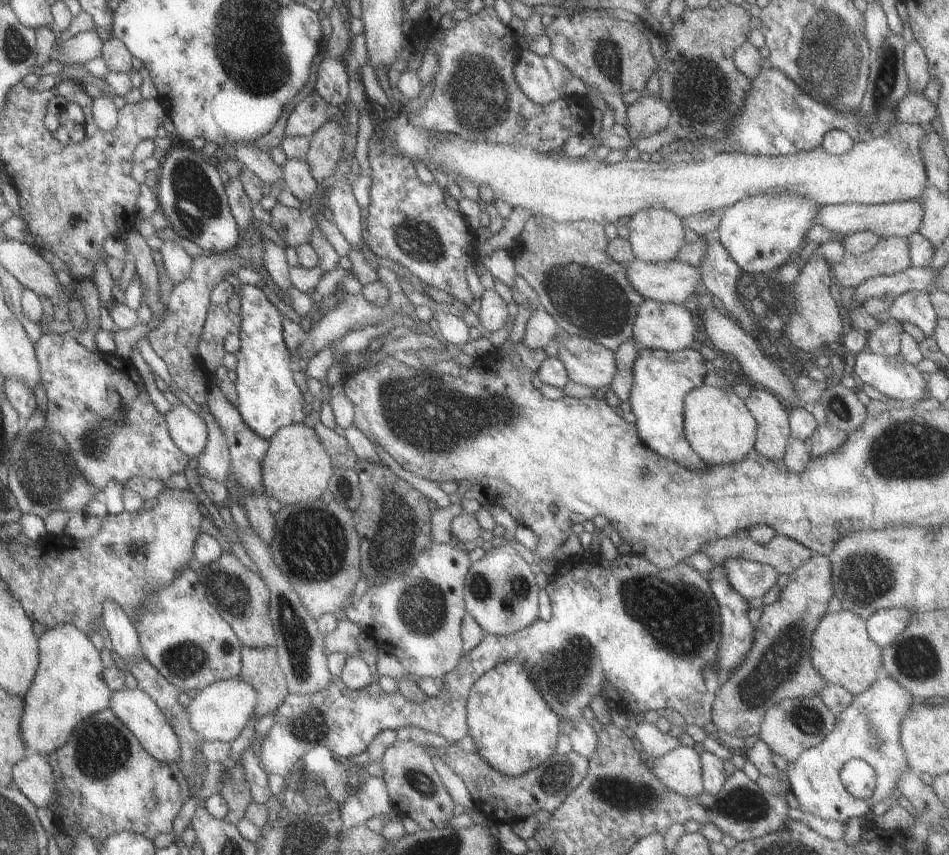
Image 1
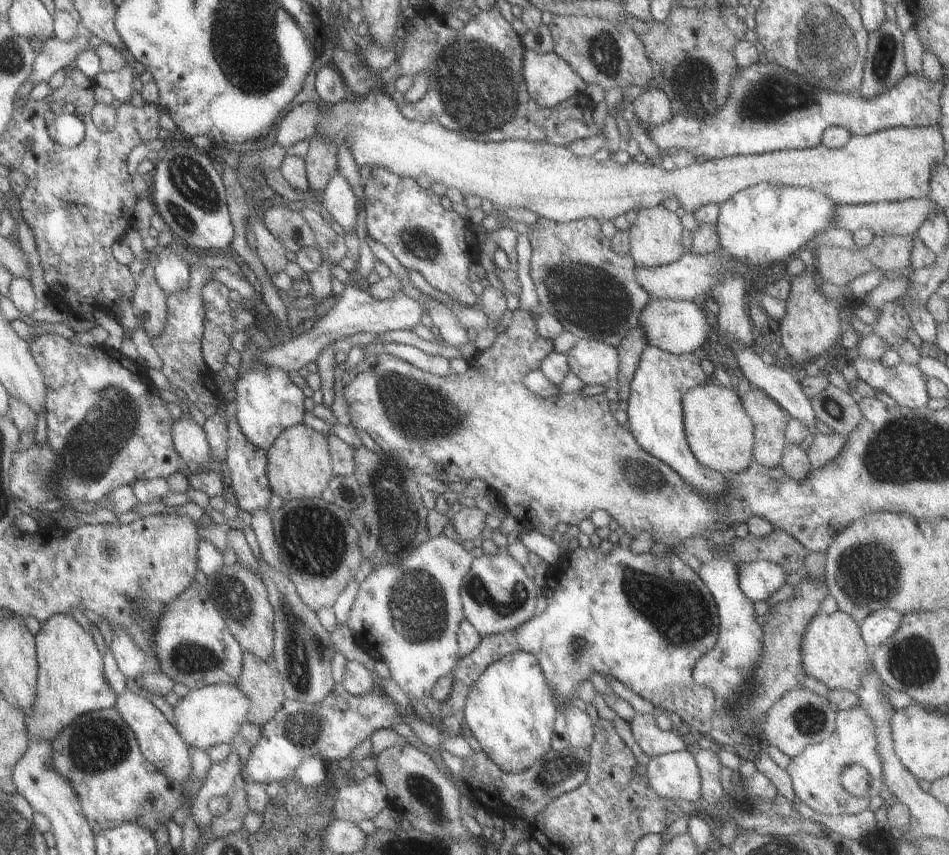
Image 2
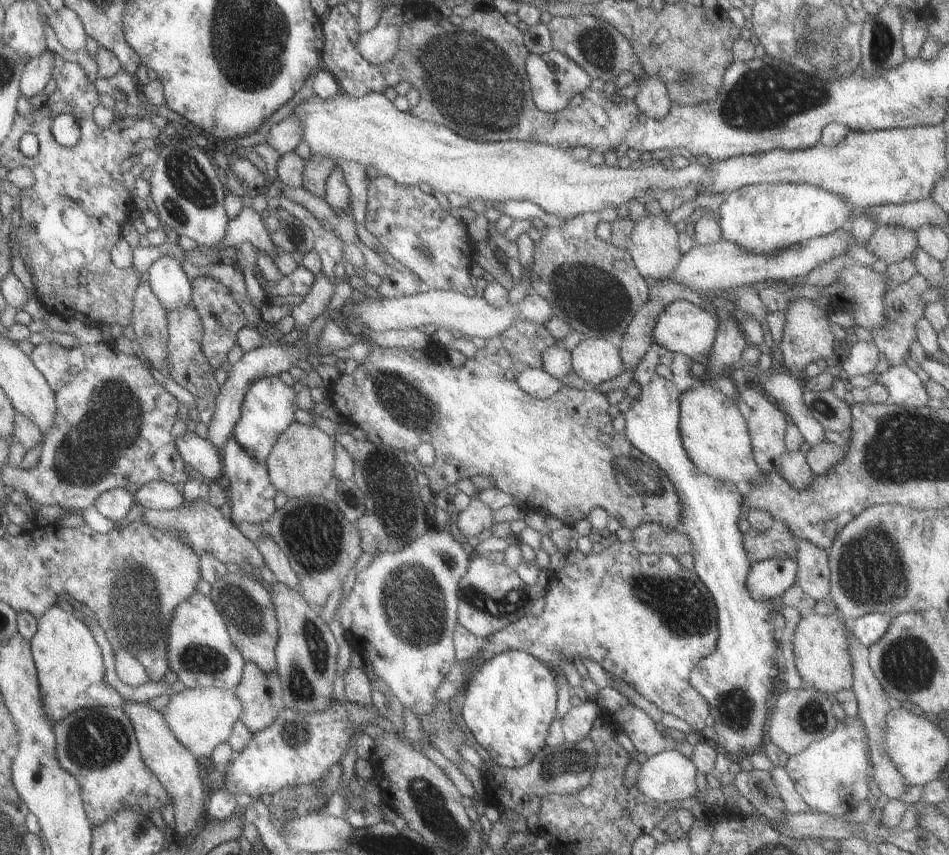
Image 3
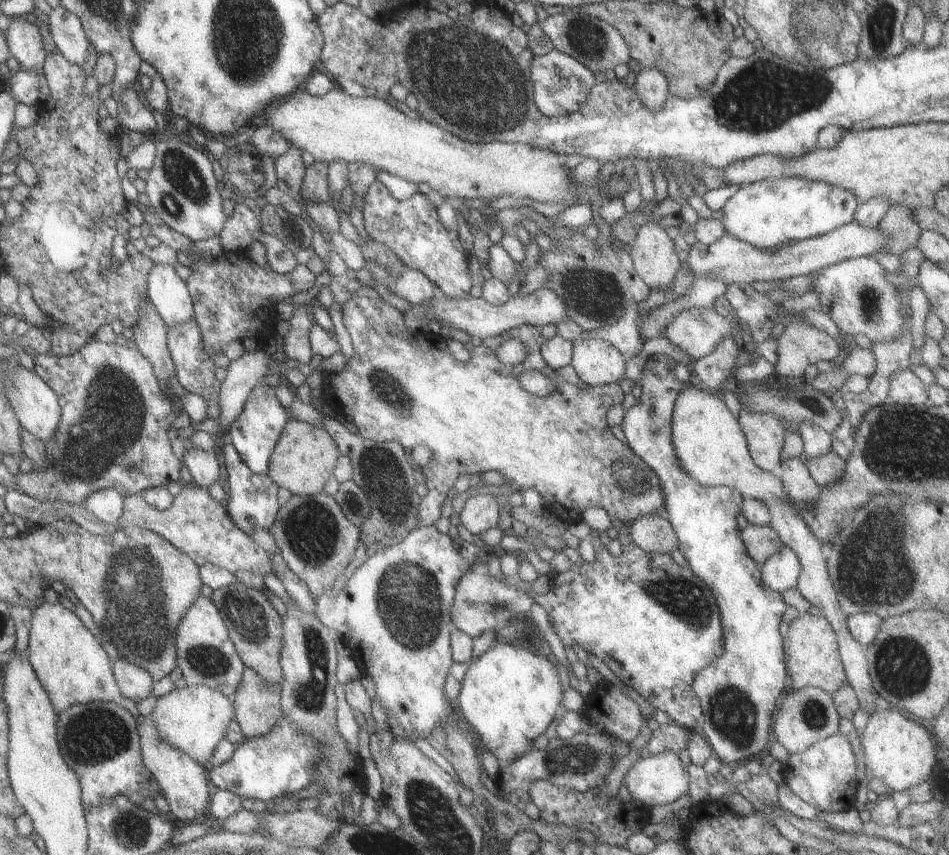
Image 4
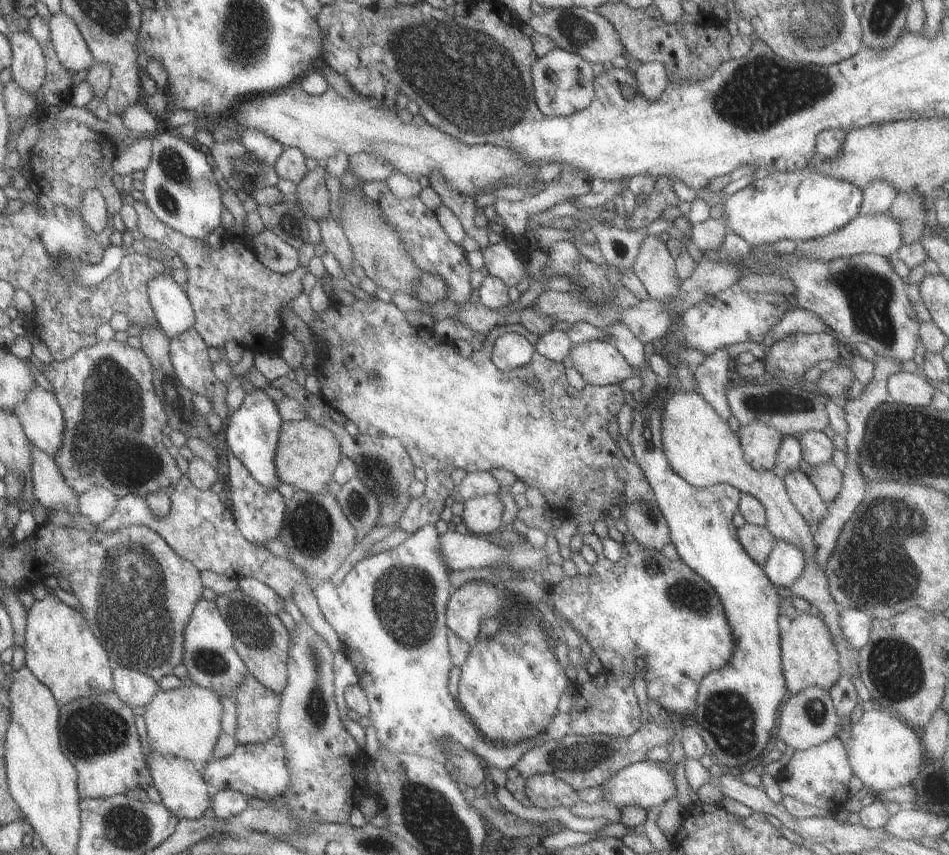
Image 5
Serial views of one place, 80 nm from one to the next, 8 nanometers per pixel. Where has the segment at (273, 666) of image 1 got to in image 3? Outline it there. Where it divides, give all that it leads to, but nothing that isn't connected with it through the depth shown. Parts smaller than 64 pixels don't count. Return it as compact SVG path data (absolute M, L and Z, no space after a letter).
M244 662L239 683L232 692L241 706L238 722L251 734L267 728L283 708L276 672L262 672L250 662Z

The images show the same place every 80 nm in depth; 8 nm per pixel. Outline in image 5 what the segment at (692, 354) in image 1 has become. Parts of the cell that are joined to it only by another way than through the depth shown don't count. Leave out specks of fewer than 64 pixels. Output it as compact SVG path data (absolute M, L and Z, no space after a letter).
M661 380L659 382L655 400L647 403L653 404L652 417L645 420L641 416L641 404L633 409L627 441L635 464L667 523L670 543L681 562L715 590L735 638L731 660L701 678L695 696L695 710L689 720L705 744L706 755L723 770L729 770L756 763L770 748L779 704L787 697L779 654L781 601L762 568L747 557L737 542L731 518L740 493L724 483L693 487L667 466L659 438L660 402L667 392Z

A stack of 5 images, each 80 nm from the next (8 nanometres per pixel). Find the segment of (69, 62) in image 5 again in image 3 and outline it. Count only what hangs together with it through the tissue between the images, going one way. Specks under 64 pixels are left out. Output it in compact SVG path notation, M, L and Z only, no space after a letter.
M59 8L51 12L46 24L53 31L58 44L70 52L76 52L85 48L83 28L79 18L67 8Z

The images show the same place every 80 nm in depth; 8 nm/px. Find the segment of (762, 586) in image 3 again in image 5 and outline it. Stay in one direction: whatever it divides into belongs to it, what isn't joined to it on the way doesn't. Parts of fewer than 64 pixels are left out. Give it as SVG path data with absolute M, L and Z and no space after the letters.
M775 540L762 570L773 587L789 588L803 573L805 556L799 546L785 540Z

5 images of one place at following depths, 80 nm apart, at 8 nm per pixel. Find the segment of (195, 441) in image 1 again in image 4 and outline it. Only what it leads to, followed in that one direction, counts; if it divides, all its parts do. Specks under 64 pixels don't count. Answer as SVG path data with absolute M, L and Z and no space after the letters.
M192 447L189 450L178 449L177 452L197 487L207 490L208 486L217 482L219 464L213 451L203 452Z

